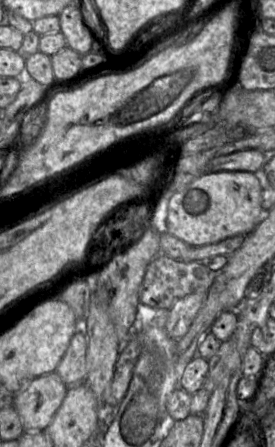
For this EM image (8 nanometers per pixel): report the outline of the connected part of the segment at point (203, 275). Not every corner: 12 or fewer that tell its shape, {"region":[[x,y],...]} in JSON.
{"region":[[162,253],[147,266],[142,308],[170,309],[208,291],[215,273],[204,263]]}

